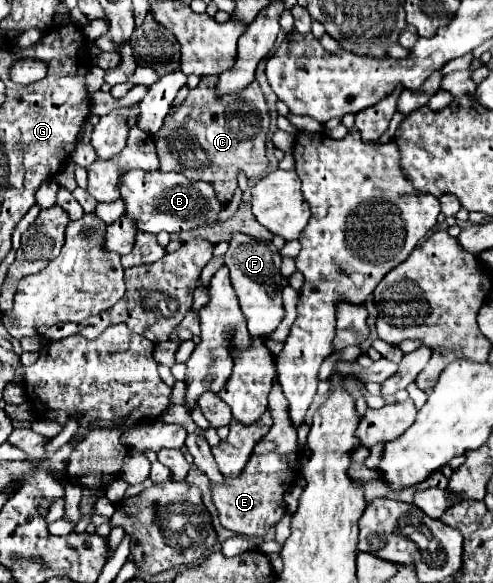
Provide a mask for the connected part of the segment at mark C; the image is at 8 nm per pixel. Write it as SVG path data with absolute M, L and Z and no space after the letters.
M203 77L195 89L189 89L181 105L169 109L163 127L155 135L159 171L177 171L191 181L207 181L215 187L217 197L229 203L237 189L237 175L243 171L249 179L263 177L267 171L267 133L269 107L257 81L239 95L215 97L219 77Z

